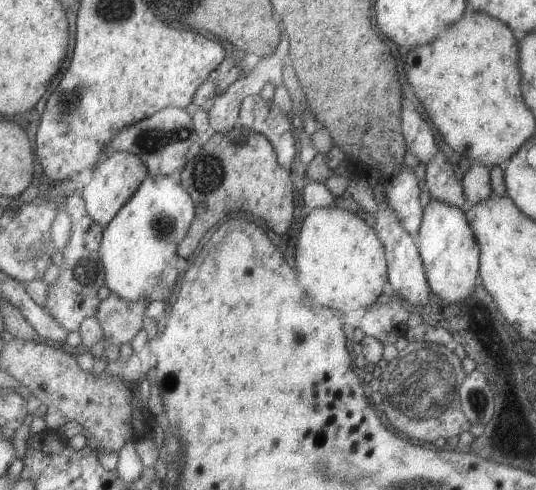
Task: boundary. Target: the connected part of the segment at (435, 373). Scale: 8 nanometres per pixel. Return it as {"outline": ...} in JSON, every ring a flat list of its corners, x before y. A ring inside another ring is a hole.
{"outline":[[409,342,397,352,395,359,387,362,387,367,380,375,378,392,381,394,383,415,387,423,395,431,407,435,409,439,421,441,421,443,431,443,439,437,458,436,463,431,467,431,471,423,461,411,457,393,464,377,465,371,461,366,461,360,453,354,451,346,431,342]]}

